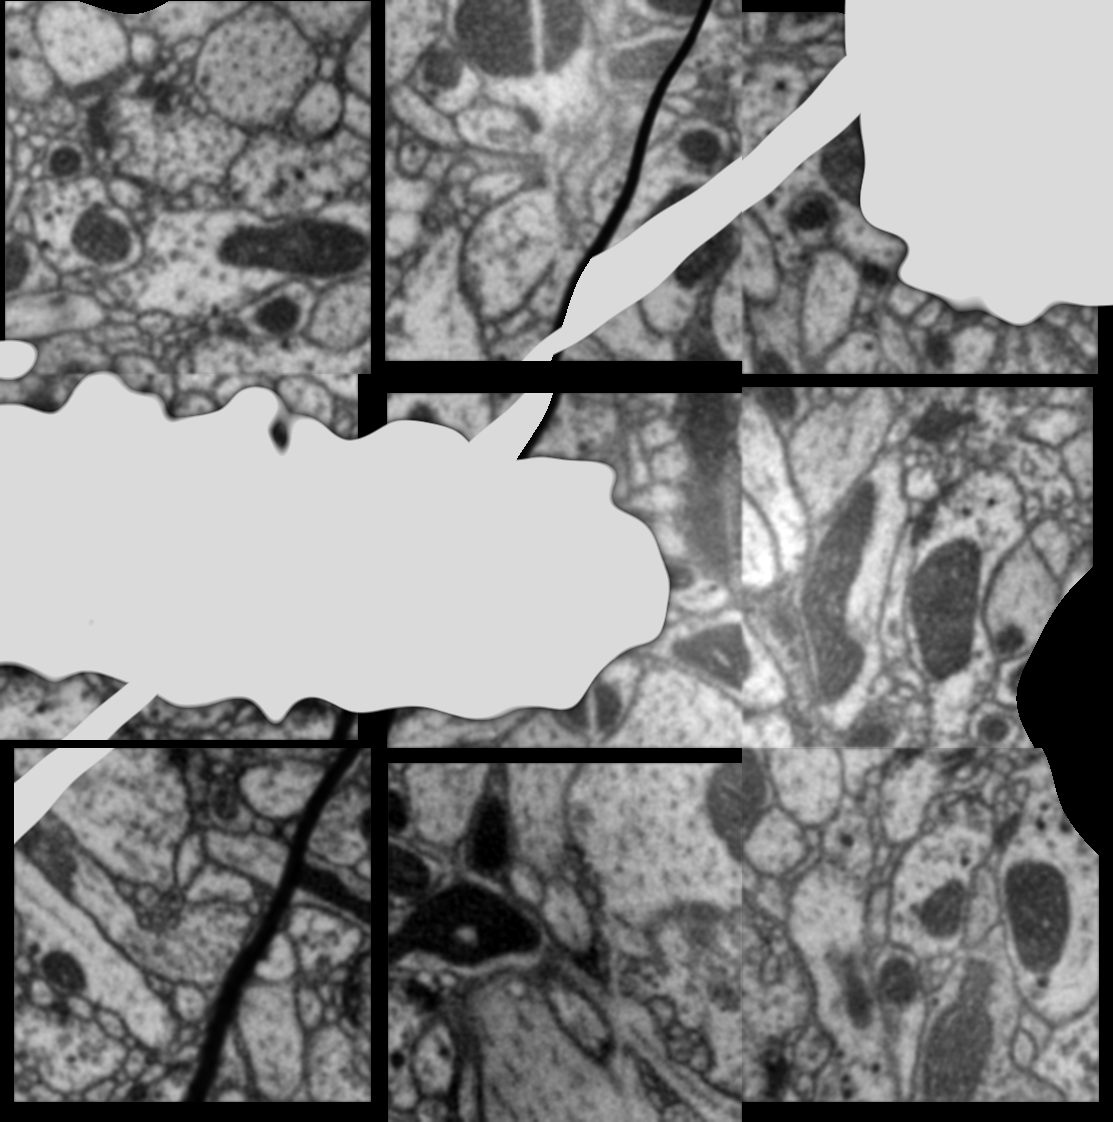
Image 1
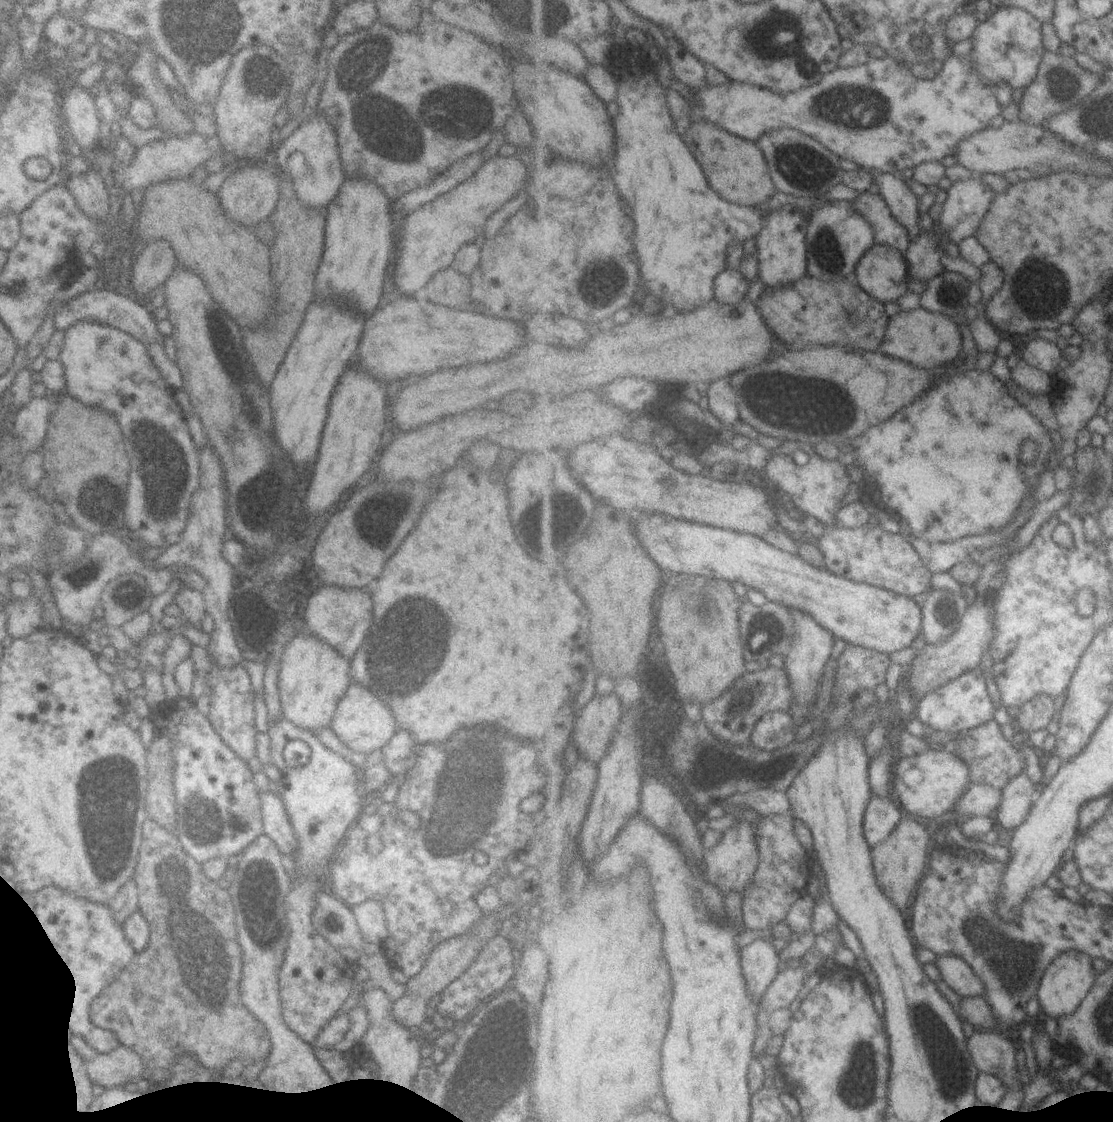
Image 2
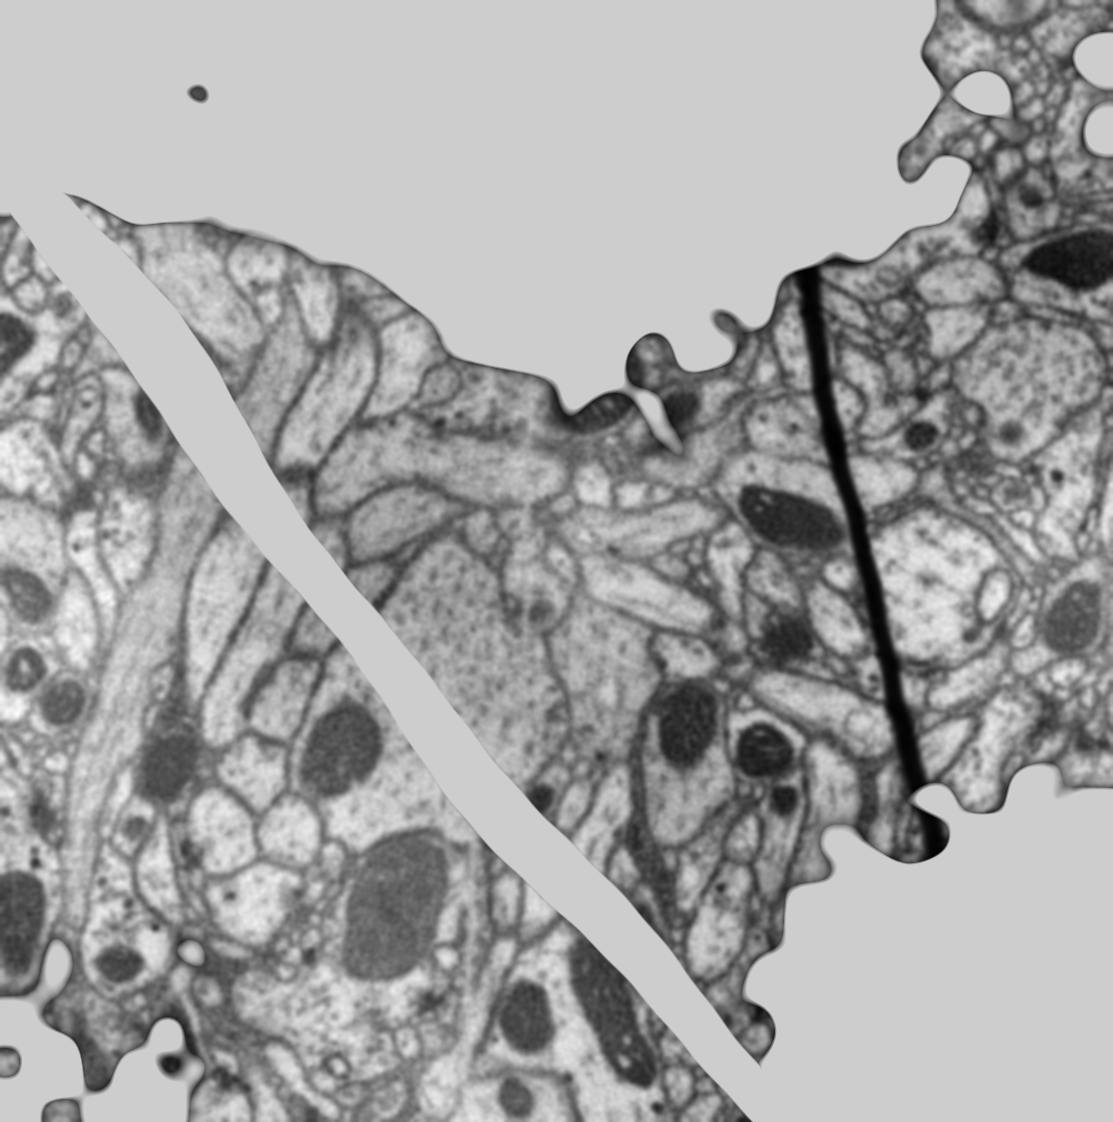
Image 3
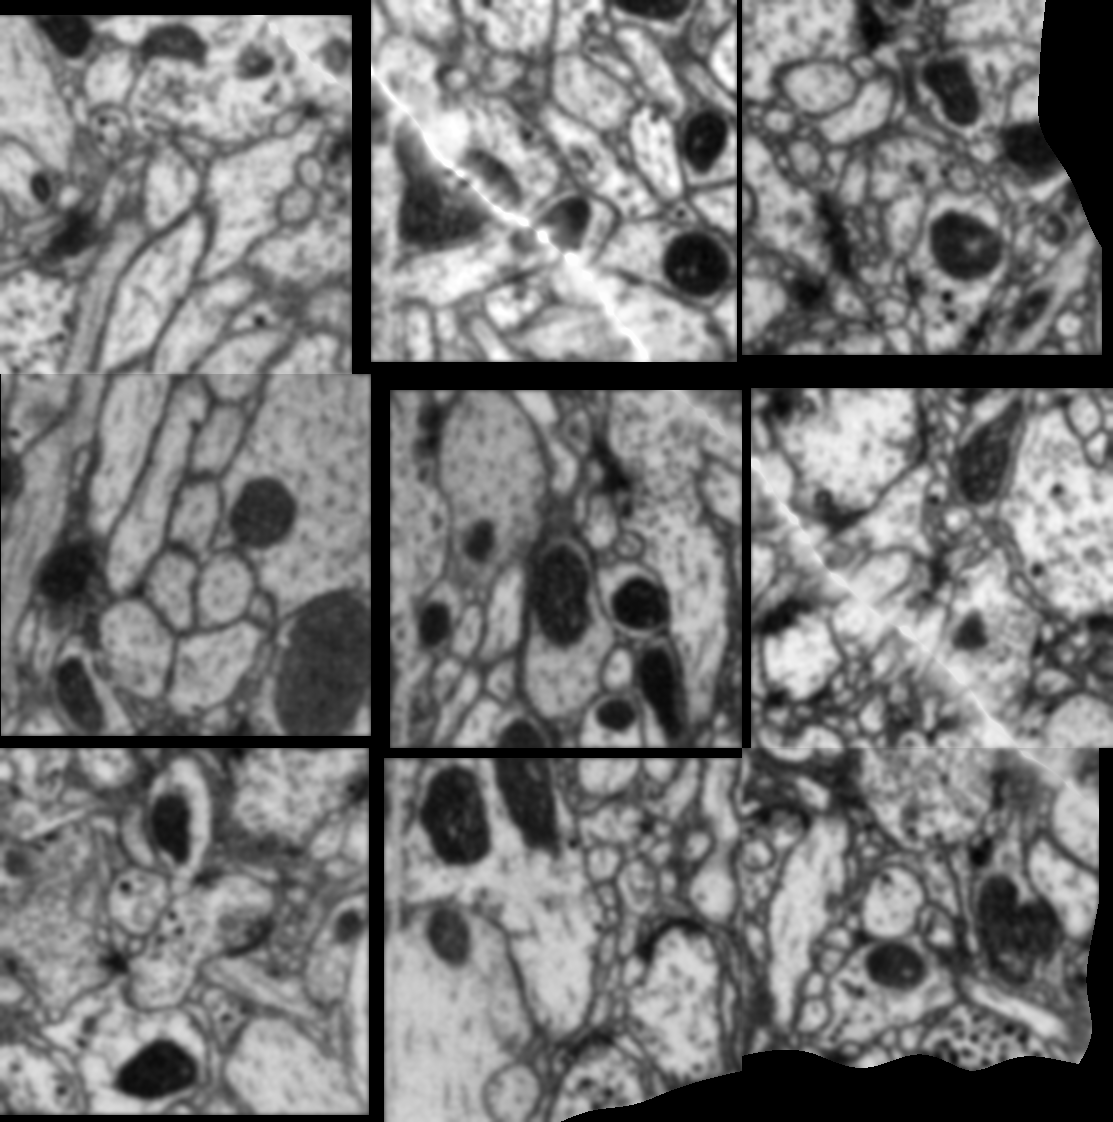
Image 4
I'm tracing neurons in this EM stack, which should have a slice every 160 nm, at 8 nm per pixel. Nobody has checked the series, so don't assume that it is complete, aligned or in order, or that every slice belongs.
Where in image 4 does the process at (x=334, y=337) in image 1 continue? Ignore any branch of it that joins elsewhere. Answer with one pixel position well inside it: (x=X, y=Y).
(x=583, y=90)

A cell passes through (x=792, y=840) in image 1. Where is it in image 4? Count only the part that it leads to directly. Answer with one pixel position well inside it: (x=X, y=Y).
(x=222, y=587)

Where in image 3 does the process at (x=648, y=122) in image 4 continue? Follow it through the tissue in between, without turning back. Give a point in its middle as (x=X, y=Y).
(x=797, y=332)

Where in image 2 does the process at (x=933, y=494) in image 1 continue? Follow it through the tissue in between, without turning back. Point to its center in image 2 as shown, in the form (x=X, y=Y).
(x=124, y=314)

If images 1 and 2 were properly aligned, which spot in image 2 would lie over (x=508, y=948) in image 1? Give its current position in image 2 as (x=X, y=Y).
(x=648, y=781)

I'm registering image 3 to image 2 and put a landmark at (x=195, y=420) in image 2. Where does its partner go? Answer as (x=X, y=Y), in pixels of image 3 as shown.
(x=124, y=546)

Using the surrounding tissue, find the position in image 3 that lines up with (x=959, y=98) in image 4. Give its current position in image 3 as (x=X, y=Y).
(x=1084, y=289)

